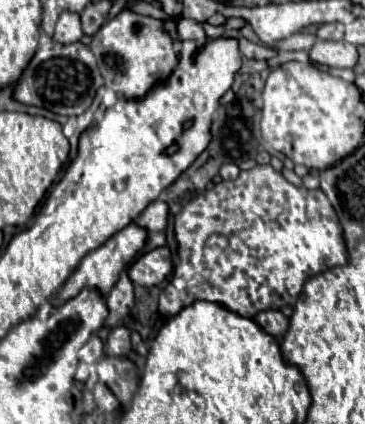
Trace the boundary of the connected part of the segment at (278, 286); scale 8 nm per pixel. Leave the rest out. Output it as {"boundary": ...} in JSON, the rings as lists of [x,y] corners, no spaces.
{"boundary":[[[270,165],[240,171],[234,181],[220,181],[188,201],[174,217],[174,237],[180,261],[158,299],[158,311],[168,317],[196,299],[216,301],[244,317],[254,317],[264,309],[282,309],[296,303],[310,277],[348,261],[336,213],[324,191],[296,187]]]}

